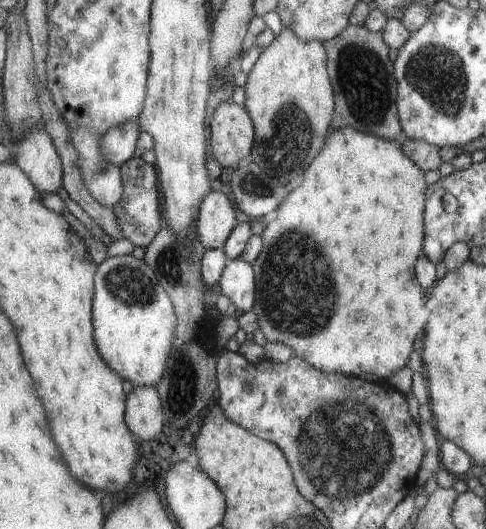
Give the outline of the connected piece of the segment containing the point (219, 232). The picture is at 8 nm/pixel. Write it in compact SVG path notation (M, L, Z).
M211 191L200 209L198 238L207 250L223 248L238 223L231 199L225 193Z

